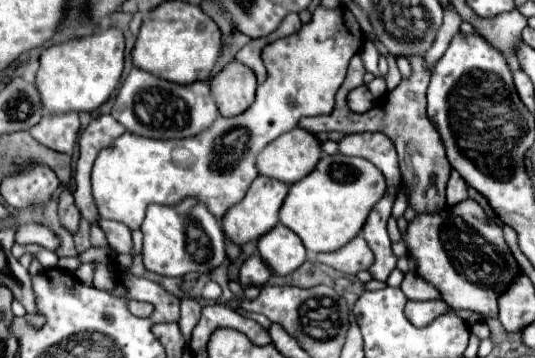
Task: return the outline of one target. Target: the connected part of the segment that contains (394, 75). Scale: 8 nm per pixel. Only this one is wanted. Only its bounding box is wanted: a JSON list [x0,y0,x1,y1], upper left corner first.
[385,50,402,93]

